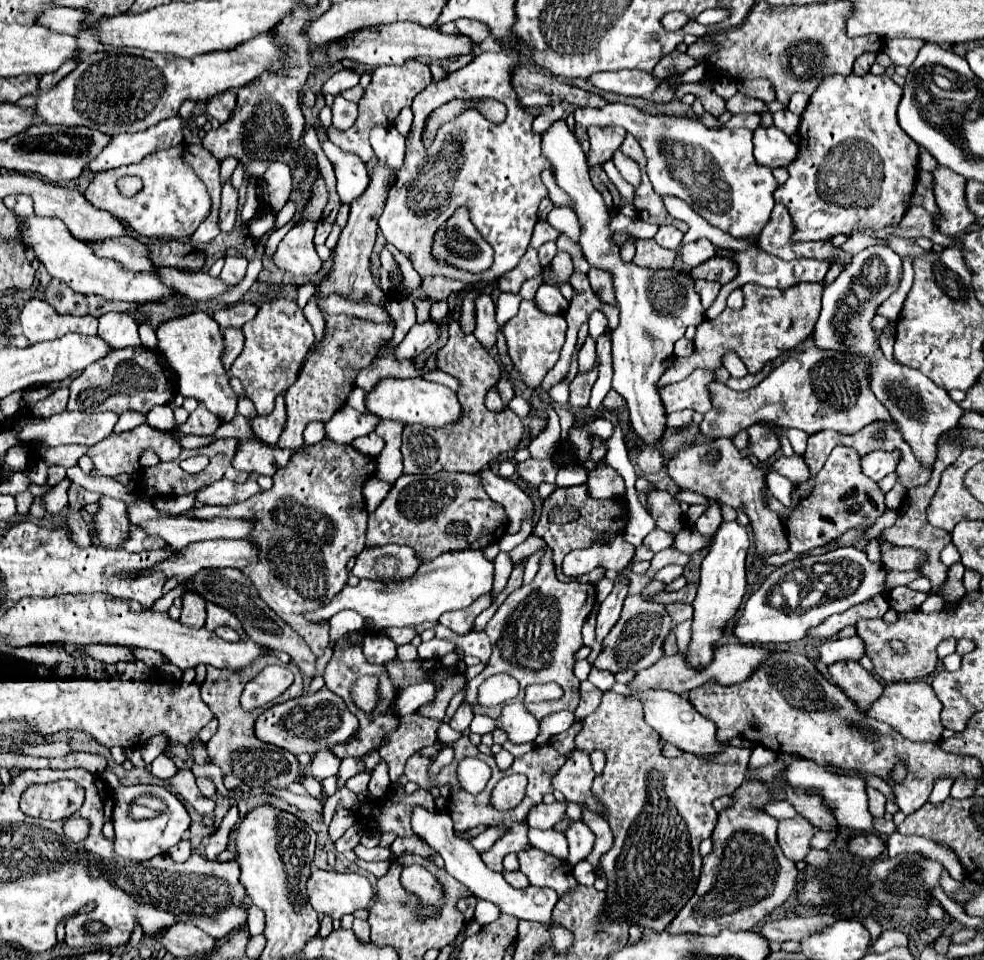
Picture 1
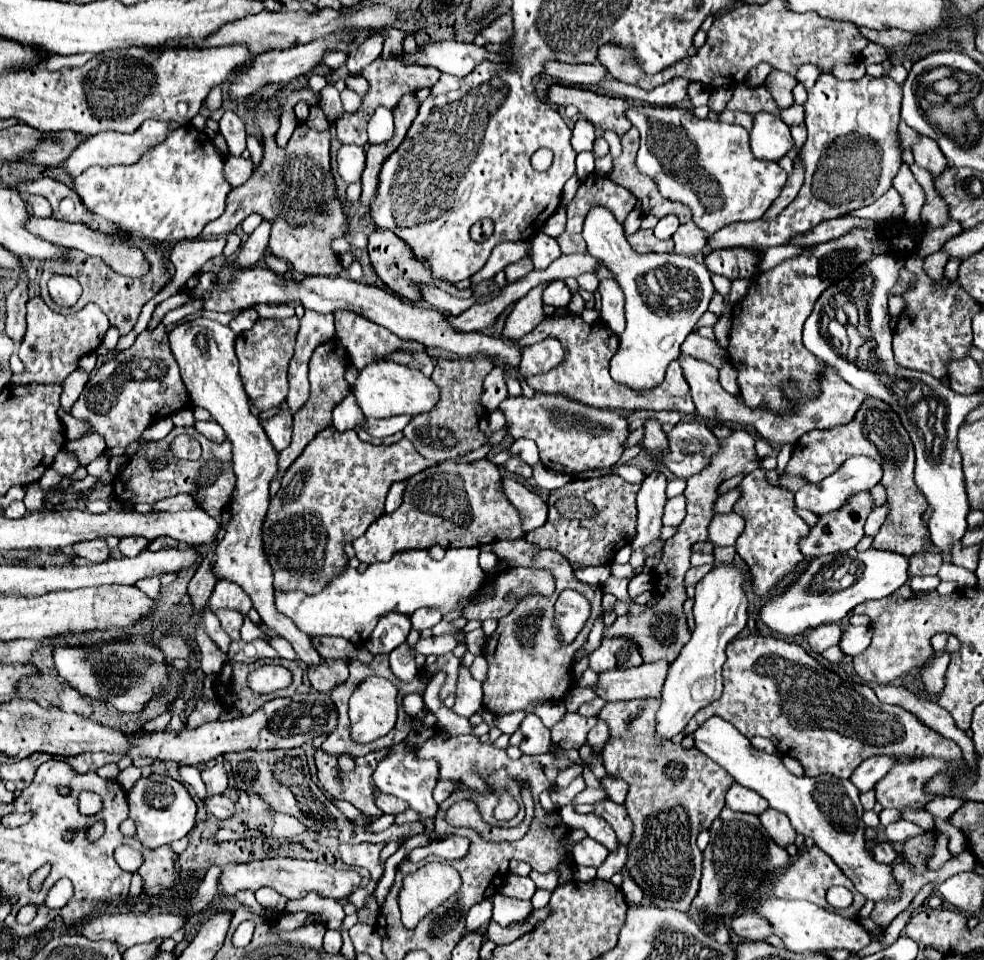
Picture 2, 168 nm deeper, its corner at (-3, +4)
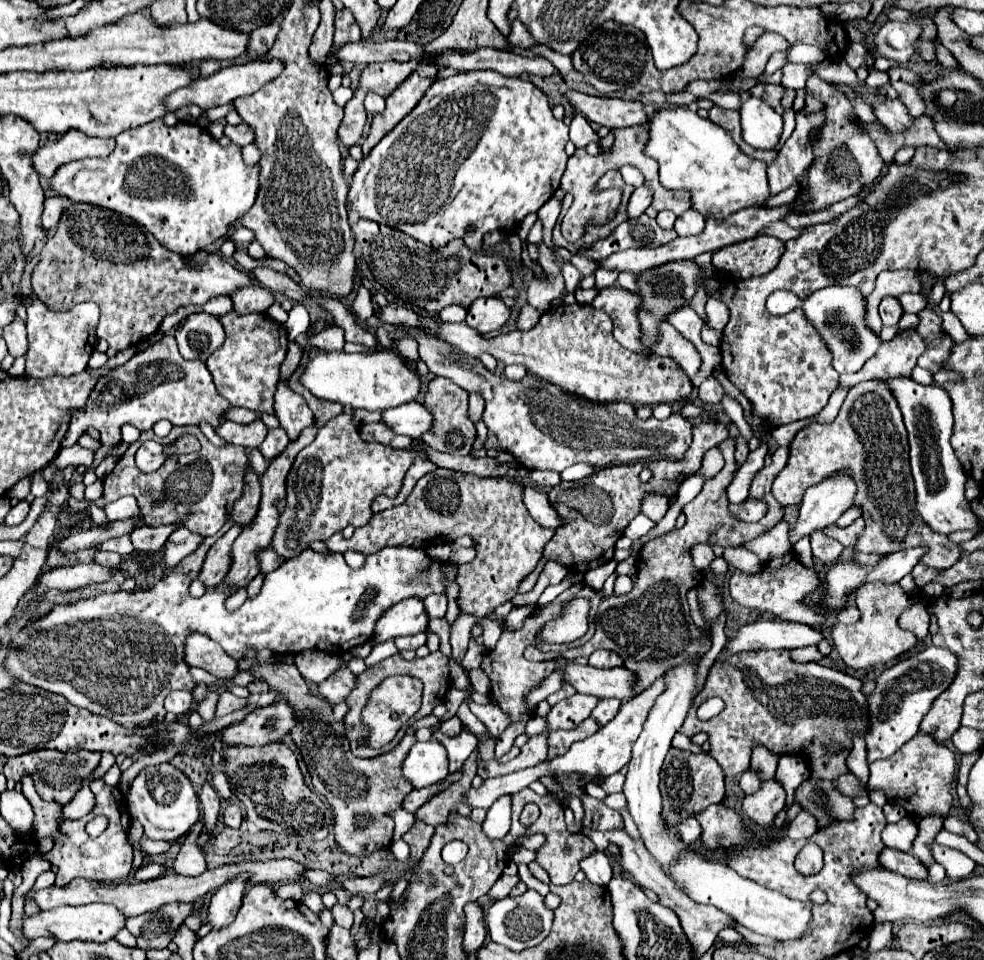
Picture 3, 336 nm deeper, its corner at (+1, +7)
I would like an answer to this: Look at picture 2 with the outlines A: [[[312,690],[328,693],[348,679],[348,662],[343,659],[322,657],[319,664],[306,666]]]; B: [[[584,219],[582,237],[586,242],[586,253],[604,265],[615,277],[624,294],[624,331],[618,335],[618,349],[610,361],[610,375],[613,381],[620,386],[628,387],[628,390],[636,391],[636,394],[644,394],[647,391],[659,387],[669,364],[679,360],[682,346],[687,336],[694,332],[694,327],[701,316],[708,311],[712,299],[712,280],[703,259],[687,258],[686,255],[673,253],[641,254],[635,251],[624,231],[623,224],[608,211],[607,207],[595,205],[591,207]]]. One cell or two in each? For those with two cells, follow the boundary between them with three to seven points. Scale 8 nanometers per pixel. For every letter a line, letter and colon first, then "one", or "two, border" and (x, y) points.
A: one
B: one

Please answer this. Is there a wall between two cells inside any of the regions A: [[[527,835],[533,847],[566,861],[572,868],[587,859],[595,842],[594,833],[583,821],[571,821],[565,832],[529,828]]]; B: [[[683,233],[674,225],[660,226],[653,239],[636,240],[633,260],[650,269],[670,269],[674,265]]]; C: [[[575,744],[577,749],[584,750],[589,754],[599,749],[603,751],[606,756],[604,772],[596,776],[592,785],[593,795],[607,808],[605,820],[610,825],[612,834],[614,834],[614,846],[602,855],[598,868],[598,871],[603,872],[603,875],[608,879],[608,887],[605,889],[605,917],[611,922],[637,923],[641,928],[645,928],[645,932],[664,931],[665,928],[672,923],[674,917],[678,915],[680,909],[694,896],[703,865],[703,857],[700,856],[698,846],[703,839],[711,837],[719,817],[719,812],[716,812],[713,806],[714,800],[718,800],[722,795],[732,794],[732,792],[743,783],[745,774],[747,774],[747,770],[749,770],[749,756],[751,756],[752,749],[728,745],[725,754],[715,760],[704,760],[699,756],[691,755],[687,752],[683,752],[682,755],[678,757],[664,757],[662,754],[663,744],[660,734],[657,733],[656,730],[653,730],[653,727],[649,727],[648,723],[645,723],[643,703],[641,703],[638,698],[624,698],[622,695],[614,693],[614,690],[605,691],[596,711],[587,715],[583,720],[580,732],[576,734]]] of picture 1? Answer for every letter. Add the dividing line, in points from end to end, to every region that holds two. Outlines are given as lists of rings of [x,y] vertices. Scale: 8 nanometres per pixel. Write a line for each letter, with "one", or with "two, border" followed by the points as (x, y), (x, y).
A: two, border (565, 832), (567, 844), (565, 860)
B: two, border (653, 237), (653, 240), (659, 246), (675, 250)
C: one

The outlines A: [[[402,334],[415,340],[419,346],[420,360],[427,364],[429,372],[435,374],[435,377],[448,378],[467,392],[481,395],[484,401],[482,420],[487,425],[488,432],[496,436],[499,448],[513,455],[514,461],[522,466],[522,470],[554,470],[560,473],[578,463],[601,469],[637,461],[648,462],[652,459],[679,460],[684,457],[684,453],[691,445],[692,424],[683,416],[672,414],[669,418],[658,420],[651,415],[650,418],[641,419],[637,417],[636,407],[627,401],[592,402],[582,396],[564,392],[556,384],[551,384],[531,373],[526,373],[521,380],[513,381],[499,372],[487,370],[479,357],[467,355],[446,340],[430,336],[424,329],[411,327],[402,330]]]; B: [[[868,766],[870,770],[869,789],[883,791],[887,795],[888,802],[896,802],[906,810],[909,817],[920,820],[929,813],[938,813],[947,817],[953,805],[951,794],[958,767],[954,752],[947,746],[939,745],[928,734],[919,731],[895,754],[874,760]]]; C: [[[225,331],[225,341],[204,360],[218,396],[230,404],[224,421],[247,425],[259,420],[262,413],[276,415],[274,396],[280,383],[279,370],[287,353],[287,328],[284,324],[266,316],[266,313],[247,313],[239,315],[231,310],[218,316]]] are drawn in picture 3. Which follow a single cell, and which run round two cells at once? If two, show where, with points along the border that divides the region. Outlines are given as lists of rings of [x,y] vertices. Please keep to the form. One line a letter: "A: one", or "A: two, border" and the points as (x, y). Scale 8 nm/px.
A: one
B: one
C: two, border (230, 407), (239, 406), (261, 413)

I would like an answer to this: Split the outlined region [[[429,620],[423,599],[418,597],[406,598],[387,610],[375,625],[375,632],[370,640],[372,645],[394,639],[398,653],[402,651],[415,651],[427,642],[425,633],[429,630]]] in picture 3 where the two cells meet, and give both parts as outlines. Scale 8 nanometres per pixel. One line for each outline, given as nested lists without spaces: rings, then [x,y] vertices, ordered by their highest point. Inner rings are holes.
[[[406,598],[387,610],[378,620],[370,643],[374,645],[398,636],[426,633],[429,630],[429,620],[423,599]]]
[[[415,633],[414,635],[398,636],[394,639],[398,653],[402,651],[415,651],[427,642],[425,633]]]

